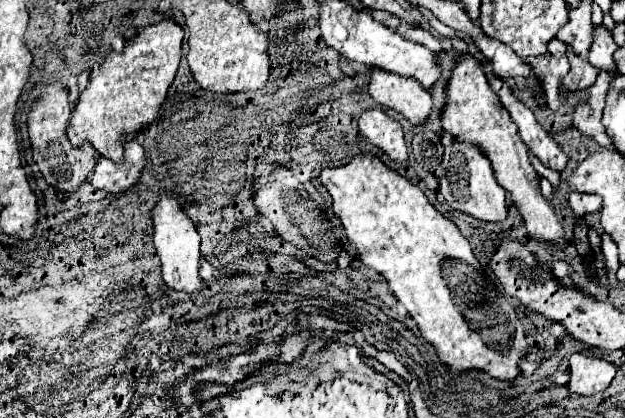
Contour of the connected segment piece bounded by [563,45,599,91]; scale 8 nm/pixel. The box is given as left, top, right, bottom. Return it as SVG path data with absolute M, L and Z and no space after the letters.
M567 45L567 59L571 63L571 69L569 73L565 75L563 83L565 87L569 87L571 91L573 89L589 89L597 77L597 67L591 67L591 63L583 57L579 57L571 45Z

